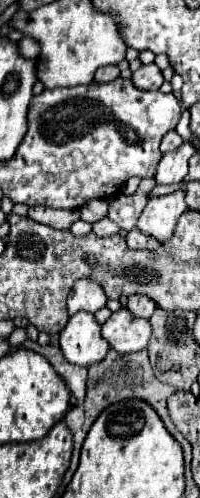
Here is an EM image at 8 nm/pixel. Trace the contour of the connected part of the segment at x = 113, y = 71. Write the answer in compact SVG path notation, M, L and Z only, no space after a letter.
M103 66L95 72L95 82L111 82L119 76L119 66Z

